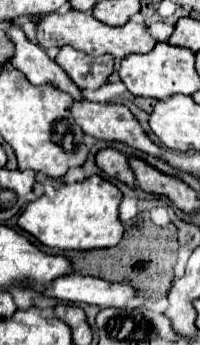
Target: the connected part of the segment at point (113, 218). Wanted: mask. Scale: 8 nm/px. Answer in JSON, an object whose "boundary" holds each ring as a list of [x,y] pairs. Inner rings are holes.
{"boundary":[[[91,175],[77,183],[61,183],[51,197],[41,195],[23,209],[17,223],[43,245],[61,251],[115,247],[123,239],[125,231],[119,219],[121,199],[123,193],[115,183],[99,175]]]}

